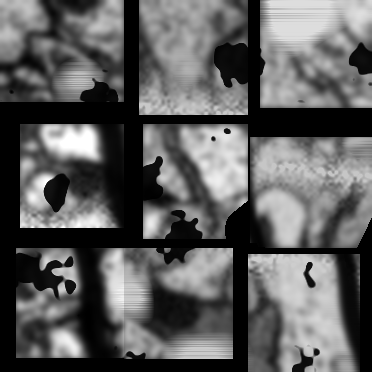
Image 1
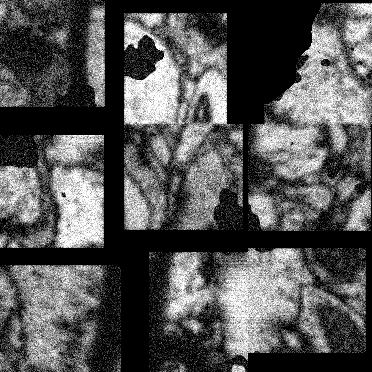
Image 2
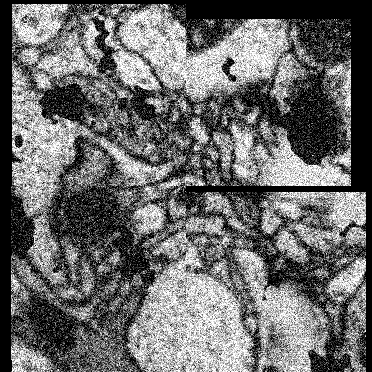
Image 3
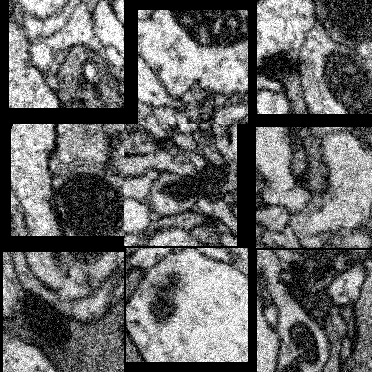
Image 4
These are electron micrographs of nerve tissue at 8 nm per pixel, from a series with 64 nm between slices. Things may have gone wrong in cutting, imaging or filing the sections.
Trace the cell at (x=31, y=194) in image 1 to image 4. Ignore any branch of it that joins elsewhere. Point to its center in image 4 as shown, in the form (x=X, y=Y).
(x=131, y=215)

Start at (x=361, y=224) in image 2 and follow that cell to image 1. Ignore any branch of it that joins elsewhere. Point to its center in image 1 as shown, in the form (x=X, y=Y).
(x=149, y=220)

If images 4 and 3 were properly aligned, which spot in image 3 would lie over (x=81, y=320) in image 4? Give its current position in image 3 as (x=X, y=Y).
(x=85, y=322)

